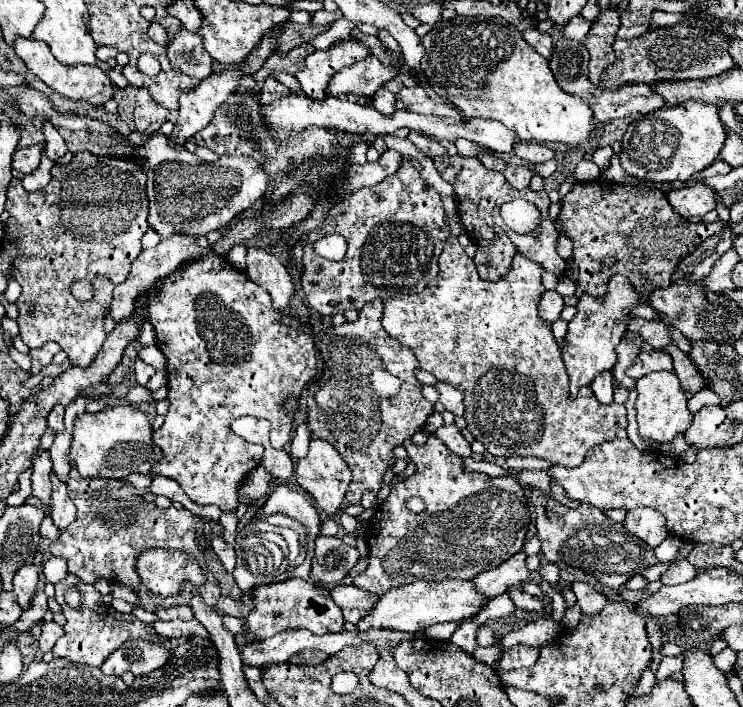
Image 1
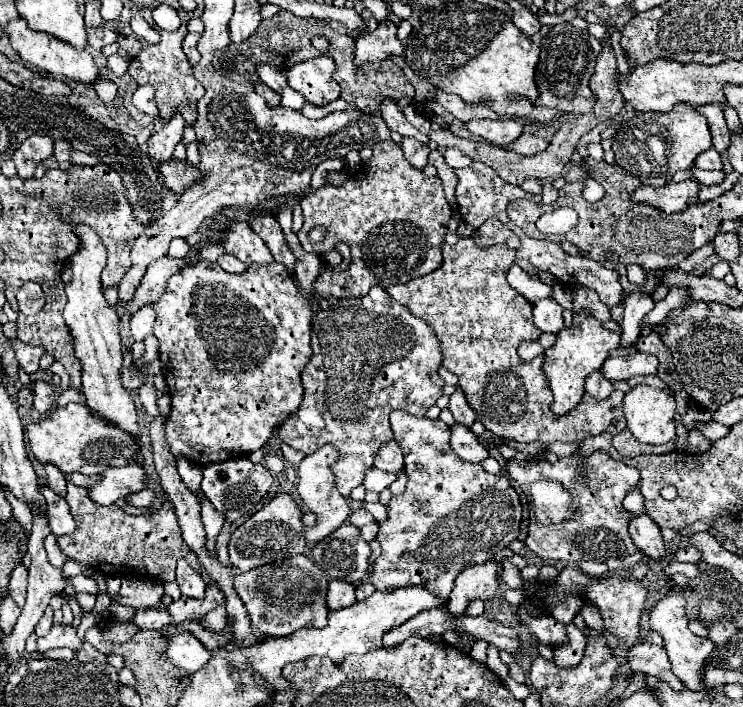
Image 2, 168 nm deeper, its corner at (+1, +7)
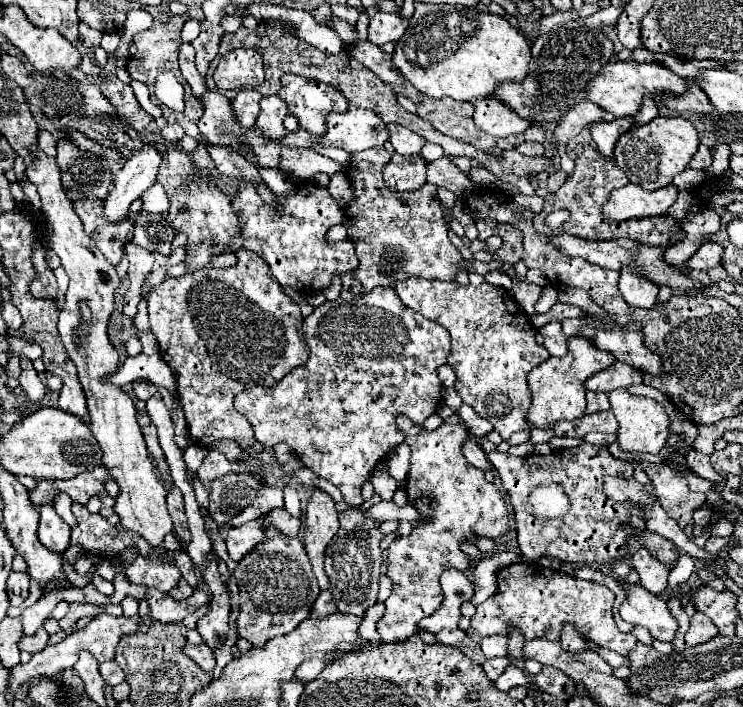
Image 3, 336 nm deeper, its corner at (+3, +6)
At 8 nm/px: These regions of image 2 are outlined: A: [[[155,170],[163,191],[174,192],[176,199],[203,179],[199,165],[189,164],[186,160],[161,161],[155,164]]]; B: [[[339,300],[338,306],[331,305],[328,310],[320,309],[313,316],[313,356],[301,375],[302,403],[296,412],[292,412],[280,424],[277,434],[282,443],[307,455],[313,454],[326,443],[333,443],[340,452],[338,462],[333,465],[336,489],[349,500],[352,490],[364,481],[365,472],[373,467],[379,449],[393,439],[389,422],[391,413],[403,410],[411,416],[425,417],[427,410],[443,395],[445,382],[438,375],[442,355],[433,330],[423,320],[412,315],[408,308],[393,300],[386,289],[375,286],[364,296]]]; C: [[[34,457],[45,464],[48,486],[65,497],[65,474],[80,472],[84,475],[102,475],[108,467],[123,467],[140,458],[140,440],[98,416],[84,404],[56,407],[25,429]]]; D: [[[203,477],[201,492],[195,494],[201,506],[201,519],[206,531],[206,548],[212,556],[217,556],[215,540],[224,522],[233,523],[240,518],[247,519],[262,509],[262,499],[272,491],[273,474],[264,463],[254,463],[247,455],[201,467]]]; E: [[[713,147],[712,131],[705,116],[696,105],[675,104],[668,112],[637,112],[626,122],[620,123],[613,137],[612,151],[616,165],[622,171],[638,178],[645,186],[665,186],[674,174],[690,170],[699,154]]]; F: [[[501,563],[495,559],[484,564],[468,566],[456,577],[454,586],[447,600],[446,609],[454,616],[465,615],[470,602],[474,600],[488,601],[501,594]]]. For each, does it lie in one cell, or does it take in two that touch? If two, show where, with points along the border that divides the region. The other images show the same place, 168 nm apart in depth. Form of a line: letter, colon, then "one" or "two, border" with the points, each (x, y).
A: one
B: one
C: two, border (44, 463), (53, 463), (64, 475)
D: two, border (201, 490), (212, 505), (227, 520)
E: one
F: one

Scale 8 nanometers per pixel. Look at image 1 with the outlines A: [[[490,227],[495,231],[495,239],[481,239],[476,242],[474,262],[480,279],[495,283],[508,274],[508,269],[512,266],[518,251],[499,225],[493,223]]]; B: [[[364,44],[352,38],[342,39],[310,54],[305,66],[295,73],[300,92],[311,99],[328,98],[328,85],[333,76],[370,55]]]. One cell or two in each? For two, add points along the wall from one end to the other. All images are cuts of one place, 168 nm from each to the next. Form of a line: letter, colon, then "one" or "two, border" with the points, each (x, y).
A: one
B: one

